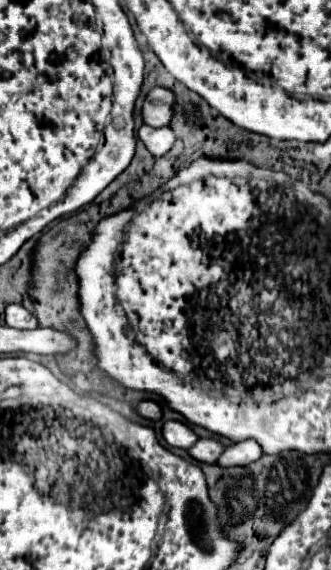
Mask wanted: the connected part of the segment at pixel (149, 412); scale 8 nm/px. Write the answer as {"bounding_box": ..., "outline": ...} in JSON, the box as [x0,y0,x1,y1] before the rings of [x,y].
{"bounding_box":[137,400,161,422],"outline":[[[145,400],[145,402],[141,402],[137,406],[137,414],[141,418],[147,418],[147,420],[153,420],[155,422],[155,420],[161,418],[161,406],[157,402],[153,402],[153,400]]]}

